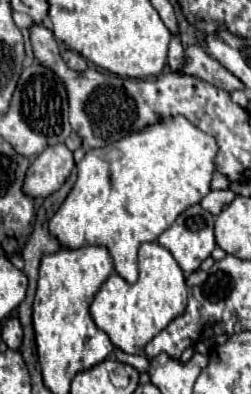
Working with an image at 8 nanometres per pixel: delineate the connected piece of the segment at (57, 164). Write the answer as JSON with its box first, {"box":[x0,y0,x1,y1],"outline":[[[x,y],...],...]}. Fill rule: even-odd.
{"box":[24,144,74,198],"outline":[[[54,144],[46,148],[26,172],[24,192],[34,198],[50,196],[66,182],[74,166],[74,154],[66,144]]]}

